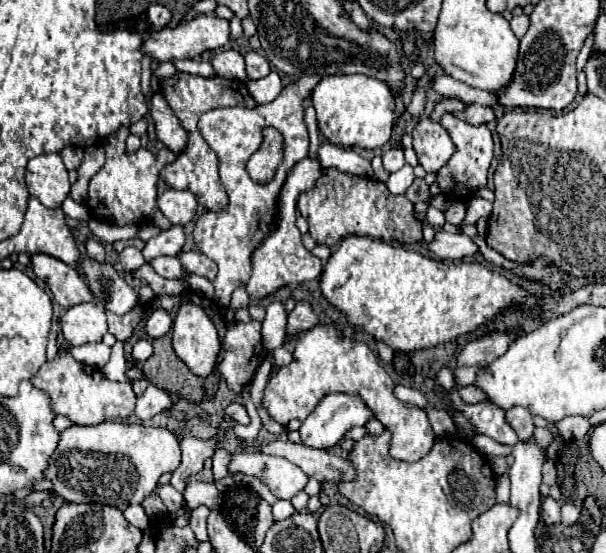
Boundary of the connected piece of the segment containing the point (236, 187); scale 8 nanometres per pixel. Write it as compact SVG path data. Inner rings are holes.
M302 75L296 83L290 83L282 89L282 93L264 105L248 107L222 107L212 109L200 117L198 129L210 149L218 155L218 173L220 181L228 193L228 207L224 211L206 211L194 223L194 243L198 251L208 255L218 263L218 275L214 279L214 301L224 309L230 303L230 297L236 287L246 285L252 273L250 257L254 249L274 231L276 227L276 211L278 197L290 169L308 155L308 129L304 123L304 99L312 93L318 75ZM276 127L284 135L284 161L278 167L274 179L268 185L254 183L246 173L246 161L252 153L256 153L262 145L262 129Z

